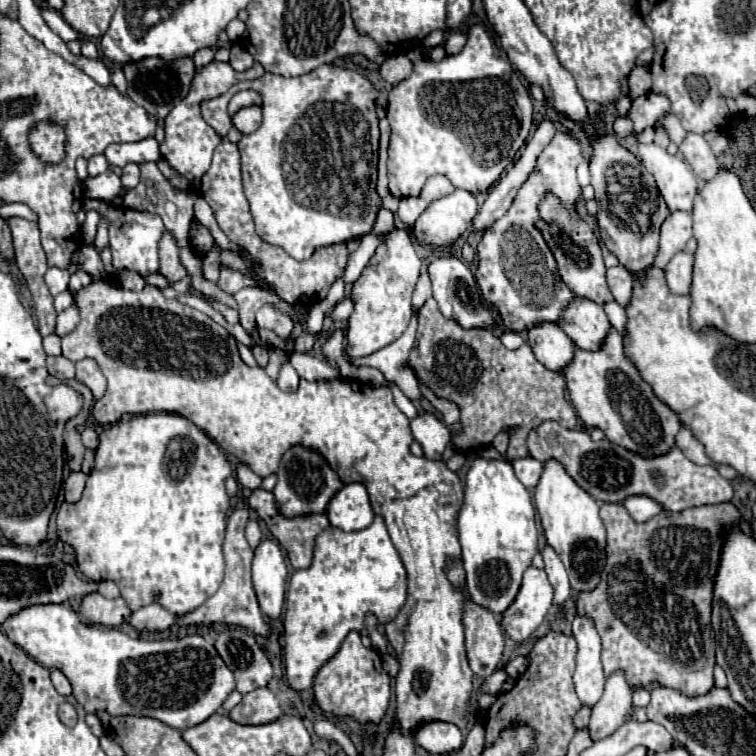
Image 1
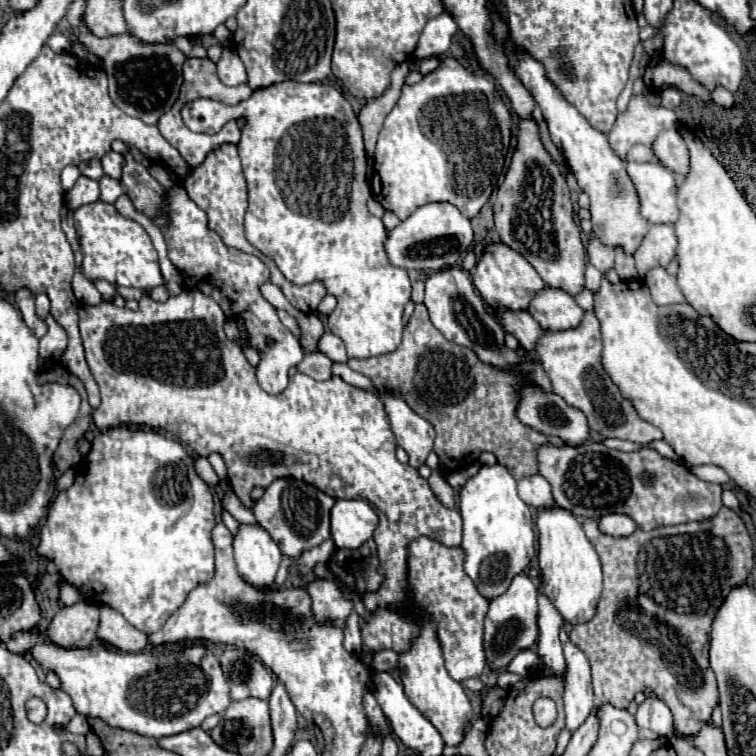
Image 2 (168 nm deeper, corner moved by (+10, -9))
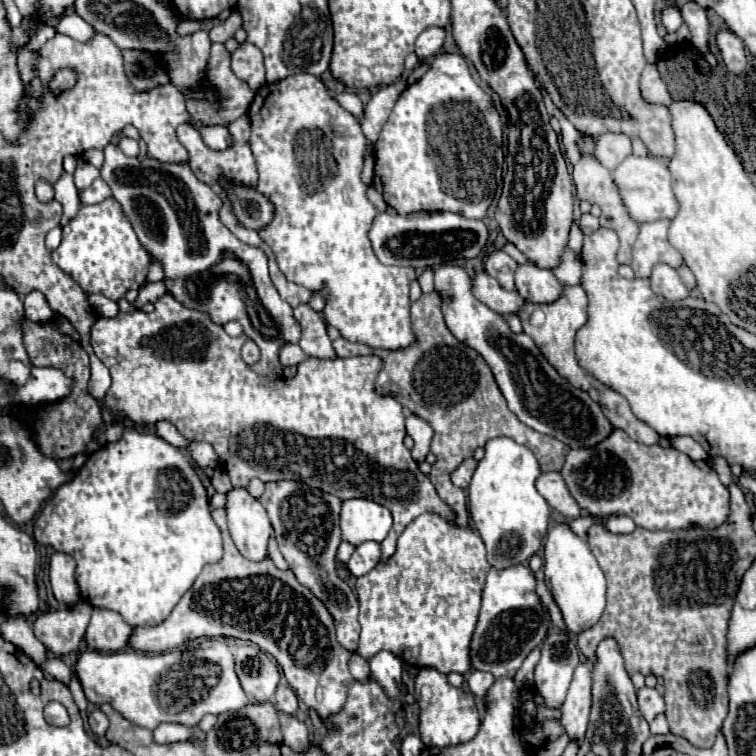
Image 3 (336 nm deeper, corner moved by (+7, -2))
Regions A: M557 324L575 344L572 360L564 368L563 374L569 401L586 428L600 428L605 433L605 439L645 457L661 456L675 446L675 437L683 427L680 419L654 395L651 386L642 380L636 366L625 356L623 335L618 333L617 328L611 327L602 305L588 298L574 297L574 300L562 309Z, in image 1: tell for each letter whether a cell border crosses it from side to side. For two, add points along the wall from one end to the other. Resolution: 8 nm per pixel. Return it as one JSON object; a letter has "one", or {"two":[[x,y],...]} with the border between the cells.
{"A":{"two":[[611,327],[596,348],[586,350],[581,347],[575,347]]}}

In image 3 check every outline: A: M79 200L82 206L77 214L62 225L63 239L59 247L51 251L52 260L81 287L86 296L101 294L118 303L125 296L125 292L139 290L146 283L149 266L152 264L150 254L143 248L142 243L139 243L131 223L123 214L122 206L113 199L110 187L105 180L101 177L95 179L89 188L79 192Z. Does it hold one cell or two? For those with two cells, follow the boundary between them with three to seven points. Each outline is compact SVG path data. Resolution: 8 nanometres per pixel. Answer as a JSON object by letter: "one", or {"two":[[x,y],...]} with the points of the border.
{"A":{"two":[[111,197],[106,197],[97,203],[82,205]]}}

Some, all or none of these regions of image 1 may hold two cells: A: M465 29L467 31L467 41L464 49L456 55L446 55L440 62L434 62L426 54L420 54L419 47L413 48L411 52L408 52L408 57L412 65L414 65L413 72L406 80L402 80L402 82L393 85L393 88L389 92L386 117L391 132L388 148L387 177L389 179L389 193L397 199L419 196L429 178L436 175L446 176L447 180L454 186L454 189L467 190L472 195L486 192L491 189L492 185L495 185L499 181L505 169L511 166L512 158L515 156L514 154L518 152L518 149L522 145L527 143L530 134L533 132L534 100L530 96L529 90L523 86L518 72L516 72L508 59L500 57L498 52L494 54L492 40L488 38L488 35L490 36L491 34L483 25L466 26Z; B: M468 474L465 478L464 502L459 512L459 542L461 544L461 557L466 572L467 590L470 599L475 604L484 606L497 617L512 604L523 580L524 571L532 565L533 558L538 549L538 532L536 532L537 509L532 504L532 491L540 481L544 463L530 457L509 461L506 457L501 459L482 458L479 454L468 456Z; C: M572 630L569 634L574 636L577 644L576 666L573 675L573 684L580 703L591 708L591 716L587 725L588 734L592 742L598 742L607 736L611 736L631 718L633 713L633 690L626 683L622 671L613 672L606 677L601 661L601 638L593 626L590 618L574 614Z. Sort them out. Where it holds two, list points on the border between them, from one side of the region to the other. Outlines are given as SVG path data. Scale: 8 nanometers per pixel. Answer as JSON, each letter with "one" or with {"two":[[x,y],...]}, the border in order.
{"A":"one","B":{"two":[[511,461],[510,463],[516,477],[531,492]]},"C":{"two":[[607,677],[601,696],[591,709]]}}

